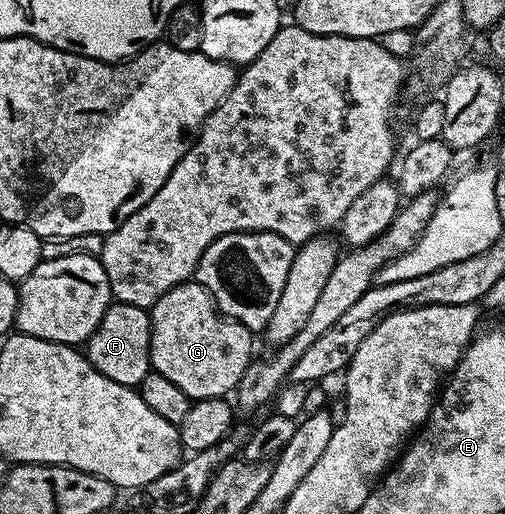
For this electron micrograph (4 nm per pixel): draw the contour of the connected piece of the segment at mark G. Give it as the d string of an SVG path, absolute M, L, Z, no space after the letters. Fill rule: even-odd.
M198 282L179 284L166 292L149 310L151 314L151 367L165 374L169 382L174 382L185 390L192 402L205 398L230 397L239 387L239 379L245 374L253 359L251 340L253 333L236 320L222 315L215 307L214 300Z

